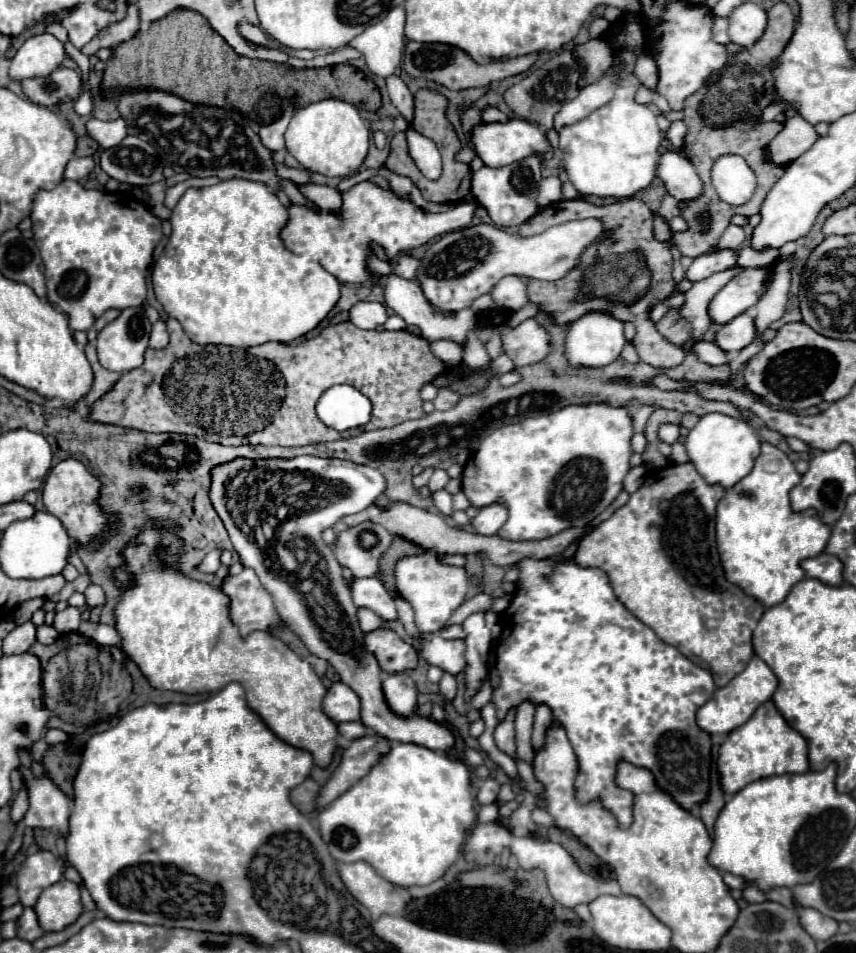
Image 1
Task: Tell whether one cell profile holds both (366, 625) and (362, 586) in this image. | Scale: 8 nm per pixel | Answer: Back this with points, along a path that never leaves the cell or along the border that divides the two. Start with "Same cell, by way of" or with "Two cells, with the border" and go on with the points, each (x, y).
Two cells, with the border (357, 608), (367, 607), (368, 609), (374, 611), (374, 613), (377, 613), (380, 617), (382, 617), (382, 619), (385, 619), (389, 624)

